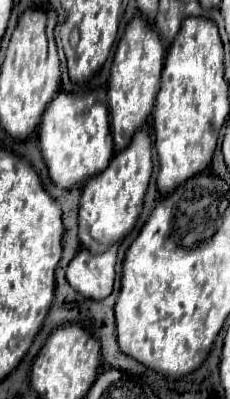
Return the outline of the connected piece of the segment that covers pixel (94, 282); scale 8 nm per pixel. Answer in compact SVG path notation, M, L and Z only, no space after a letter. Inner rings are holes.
M112 244L108 250L100 254L80 248L66 270L66 278L70 286L82 296L94 300L106 298L112 292L112 284L114 284L116 250L118 244Z

